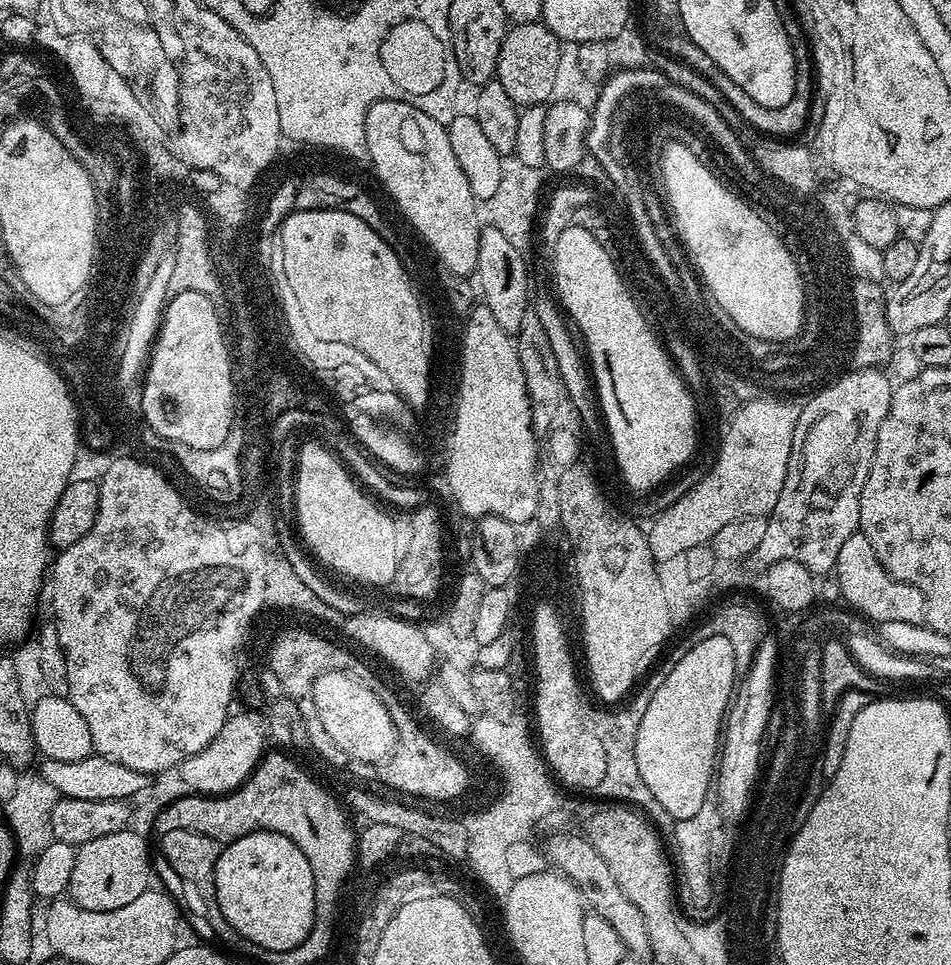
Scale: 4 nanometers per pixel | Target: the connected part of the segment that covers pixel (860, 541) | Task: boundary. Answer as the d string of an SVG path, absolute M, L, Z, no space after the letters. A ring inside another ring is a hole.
M863 534L846 538L842 551L838 553L838 562L834 569L834 577L840 583L840 592L848 599L847 607L855 610L861 617L869 621L876 620L877 625L886 622L906 622L924 624L924 599L914 586L896 580L878 562L874 554L874 546Z

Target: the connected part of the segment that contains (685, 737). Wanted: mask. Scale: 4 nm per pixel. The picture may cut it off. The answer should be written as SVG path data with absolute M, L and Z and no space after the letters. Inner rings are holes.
M706 636L697 639L684 657L674 666L674 670L670 674L666 674L666 682L662 682L662 686L658 686L658 694L654 694L650 701L650 706L646 709L646 714L642 717L642 724L638 728L637 734L637 758L638 758L638 774L642 774L642 782L646 782L646 786L650 786L650 794L654 794L654 798L658 798L658 802L662 802L662 810L666 810L666 814L670 814L673 821L682 818L694 818L694 813L702 806L705 796L709 795L710 785L714 780L714 765L718 760L718 741L722 736L722 721L725 719L725 713L728 710L729 703L734 696L734 685L736 684L736 663L734 662L734 646L732 641L724 636Z

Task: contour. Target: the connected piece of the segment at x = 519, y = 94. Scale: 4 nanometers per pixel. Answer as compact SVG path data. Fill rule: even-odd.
M543 22L534 24L512 24L506 38L502 42L502 50L498 50L498 66L495 79L502 82L506 94L517 106L529 104L547 105L553 99L555 80L559 78L559 58L562 53L562 42L547 28Z

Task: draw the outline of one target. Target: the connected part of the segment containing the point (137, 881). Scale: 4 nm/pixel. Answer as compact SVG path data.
M127 828L115 834L106 834L103 838L77 847L74 871L68 887L69 899L77 906L95 912L109 912L121 909L129 902L149 891L152 879L152 856L143 836Z

